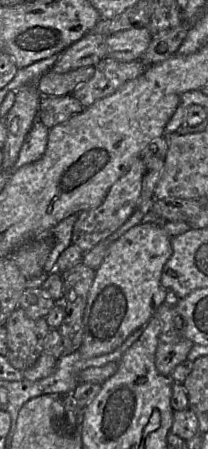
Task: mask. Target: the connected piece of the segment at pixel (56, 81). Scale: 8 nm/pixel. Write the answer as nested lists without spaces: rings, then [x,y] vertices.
[[[93,66],[80,67],[67,73],[45,72],[37,82],[42,96],[64,96],[71,93],[94,75]]]

